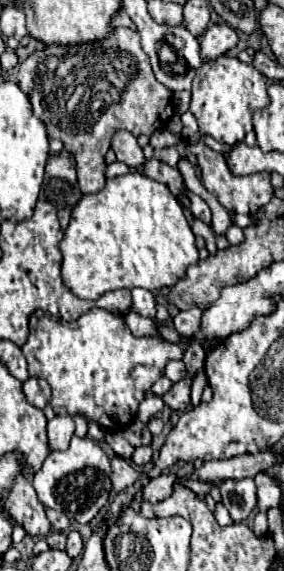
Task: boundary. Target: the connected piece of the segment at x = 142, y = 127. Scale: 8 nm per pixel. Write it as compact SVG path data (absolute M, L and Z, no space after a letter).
M115 27L107 37L81 43L81 45L47 45L41 51L29 55L17 73L19 87L29 95L33 113L45 123L49 137L63 141L65 149L77 163L77 177L81 193L97 193L105 185L105 153L111 147L111 137L117 129L127 129L135 137L151 135L157 129L163 129L165 123L173 117L173 93L161 83L157 83L149 61L143 61L147 55L141 49L141 37L129 27Z

